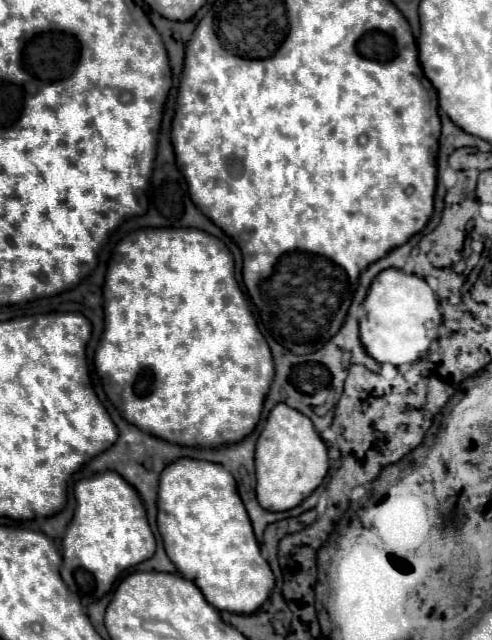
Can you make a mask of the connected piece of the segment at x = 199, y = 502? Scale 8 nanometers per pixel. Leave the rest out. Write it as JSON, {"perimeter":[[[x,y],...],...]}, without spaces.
{"perimeter":[[[181,459],[177,463],[171,463],[163,471],[159,481],[157,509],[157,527],[163,537],[169,559],[175,563],[175,567],[185,579],[193,581],[201,589],[201,593],[205,593],[209,605],[219,611],[249,615],[255,613],[267,601],[271,589],[275,587],[275,575],[269,563],[261,557],[249,515],[237,493],[237,483],[227,469],[217,463],[195,459]]]}

